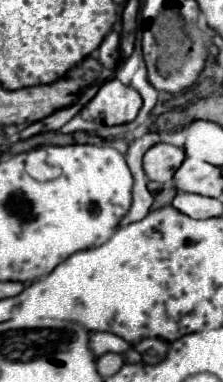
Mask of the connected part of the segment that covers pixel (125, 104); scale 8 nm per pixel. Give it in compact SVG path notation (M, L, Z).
M113 78L99 88L79 114L101 126L117 126L135 120L141 104L143 100L135 88Z

